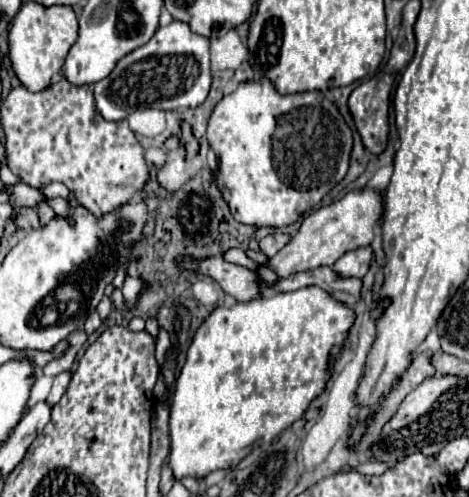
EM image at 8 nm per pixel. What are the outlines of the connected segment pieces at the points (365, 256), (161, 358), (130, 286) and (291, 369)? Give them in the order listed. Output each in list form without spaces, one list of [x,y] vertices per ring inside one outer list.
[[[364,247],[364,249],[356,249],[356,251],[348,251],[344,253],[336,263],[334,263],[334,271],[340,277],[364,277],[368,271],[372,259],[372,249]]]
[[[160,328],[159,334],[155,341],[155,357],[160,368],[166,360],[167,351],[170,345],[171,343],[168,333],[163,328]]]
[[[126,273],[126,279],[124,279],[124,285],[122,285],[122,293],[124,293],[124,299],[128,301],[130,307],[136,305],[136,299],[140,295],[140,291],[144,289],[144,281],[138,279],[138,277],[130,277]]]
[[[304,287],[292,293],[276,293],[274,297],[258,297],[252,301],[242,301],[236,303],[234,307],[218,307],[216,311],[210,313],[210,317],[200,325],[200,329],[196,331],[192,345],[190,345],[190,357],[186,353],[186,363],[182,367],[182,373],[176,379],[176,391],[170,403],[170,455],[168,455],[168,467],[172,469],[174,481],[180,481],[184,477],[194,477],[194,479],[202,479],[206,477],[210,471],[216,469],[234,469],[246,455],[252,453],[252,449],[260,447],[262,443],[270,443],[274,441],[284,429],[288,429],[296,419],[302,417],[302,413],[306,411],[306,407],[310,405],[310,401],[322,393],[324,383],[328,381],[330,373],[328,373],[328,357],[330,355],[338,355],[340,347],[346,339],[346,331],[354,321],[354,311],[352,307],[338,303],[336,299],[328,297],[328,293],[324,293],[322,289],[316,287]]]

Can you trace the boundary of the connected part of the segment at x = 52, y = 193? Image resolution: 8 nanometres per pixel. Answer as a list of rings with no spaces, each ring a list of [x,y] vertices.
[[[50,183],[48,187],[44,187],[44,189],[42,189],[42,193],[46,195],[46,199],[62,197],[64,201],[68,201],[68,195],[70,195],[70,191],[68,191],[68,187],[66,187],[64,183]]]

